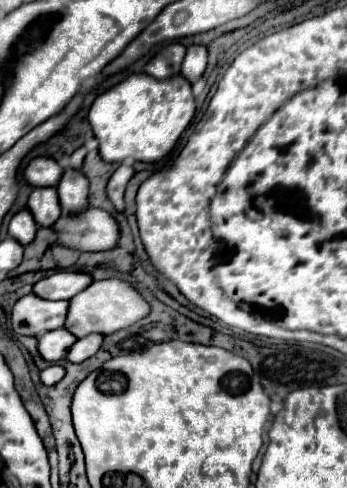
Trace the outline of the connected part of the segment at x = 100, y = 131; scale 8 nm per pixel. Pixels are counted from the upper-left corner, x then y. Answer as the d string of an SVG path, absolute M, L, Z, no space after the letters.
M133 73L119 85L97 95L89 109L89 123L99 141L103 161L121 163L133 157L143 163L159 163L173 151L193 115L195 99L191 85L181 75L159 81L145 73Z

